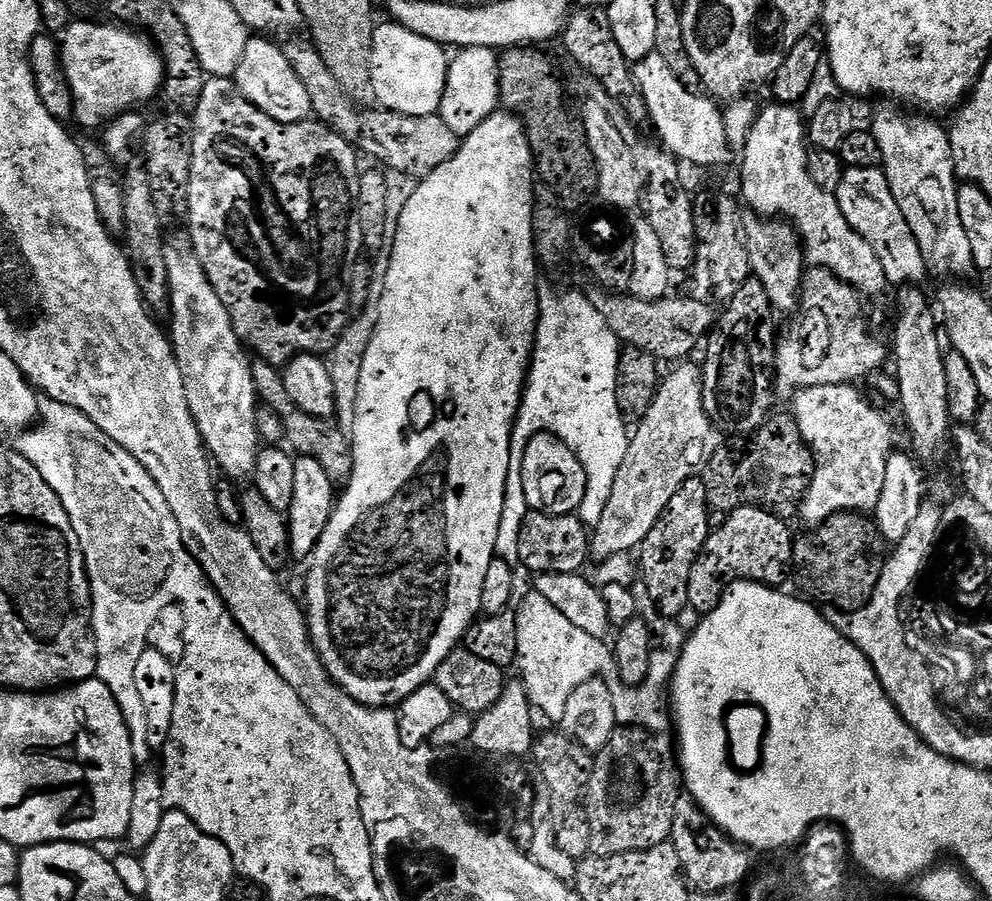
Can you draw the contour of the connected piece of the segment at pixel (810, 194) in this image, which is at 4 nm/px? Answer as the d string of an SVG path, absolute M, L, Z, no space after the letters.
M775 102L769 105L769 108L759 109L754 126L742 145L744 161L740 164L740 188L744 191L743 203L749 209L752 207L757 217L783 217L785 221L791 222L796 229L796 235L800 238L800 243L804 246L804 254L811 267L829 268L835 276L845 280L865 297L878 295L883 288L889 287L886 274L882 270L882 262L878 262L878 254L874 254L874 250L870 250L870 242L866 242L866 238L859 236L850 226L850 222L846 222L835 195L822 190L818 182L810 178L808 173L810 148L806 143L806 120L801 109L791 104Z

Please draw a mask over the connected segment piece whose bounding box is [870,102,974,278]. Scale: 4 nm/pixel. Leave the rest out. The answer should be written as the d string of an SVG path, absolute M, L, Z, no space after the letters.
M884 102L880 109L872 116L872 124L870 131L874 134L874 138L878 142L878 150L882 150L882 158L880 159L884 177L888 179L890 190L894 194L894 202L898 202L898 210L902 210L902 218L906 218L906 226L910 226L910 230L914 234L914 238L918 242L918 246L924 255L924 263L929 269L932 268L940 276L948 276L953 272L953 277L964 278L968 271L973 271L972 254L970 252L970 238L966 238L966 230L962 227L962 218L958 218L958 177L954 170L954 154L950 150L950 138L948 137L949 129L939 124L939 119L929 118L924 114L912 114L916 116L907 116L904 112L899 112L897 105L892 102Z

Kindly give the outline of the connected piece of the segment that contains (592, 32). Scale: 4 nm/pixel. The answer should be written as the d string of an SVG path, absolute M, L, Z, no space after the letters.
M577 7L567 17L562 29L562 39L568 56L584 71L589 72L600 83L599 87L607 96L615 98L633 121L645 119L646 109L636 86L636 78L629 60L622 54L618 41L614 38L614 29L603 7Z

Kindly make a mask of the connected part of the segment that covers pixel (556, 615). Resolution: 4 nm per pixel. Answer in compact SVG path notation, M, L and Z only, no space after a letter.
M529 591L529 596L521 602L520 608L515 609L516 621L518 622L518 669L520 668L519 679L522 681L524 691L528 694L528 700L532 703L533 709L540 712L548 720L563 721L566 714L566 702L570 702L570 694L582 686L582 682L590 682L594 679L602 679L608 682L608 689L612 692L614 706L616 707L616 718L621 725L645 728L651 732L667 733L670 728L670 716L664 712L656 703L660 700L660 692L656 689L655 679L649 678L639 688L629 688L623 684L616 669L616 658L611 647L604 645L605 641L598 636L586 634L586 630L578 630L562 610L550 606L546 598L536 591Z

